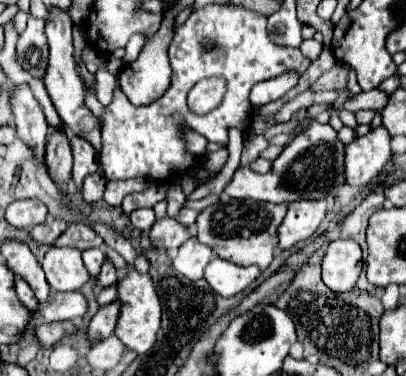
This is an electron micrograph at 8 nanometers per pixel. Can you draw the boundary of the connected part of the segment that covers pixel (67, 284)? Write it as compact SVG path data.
M53 246L43 260L43 270L49 286L55 292L81 290L81 286L91 278L83 266L81 252L75 248L57 248Z

